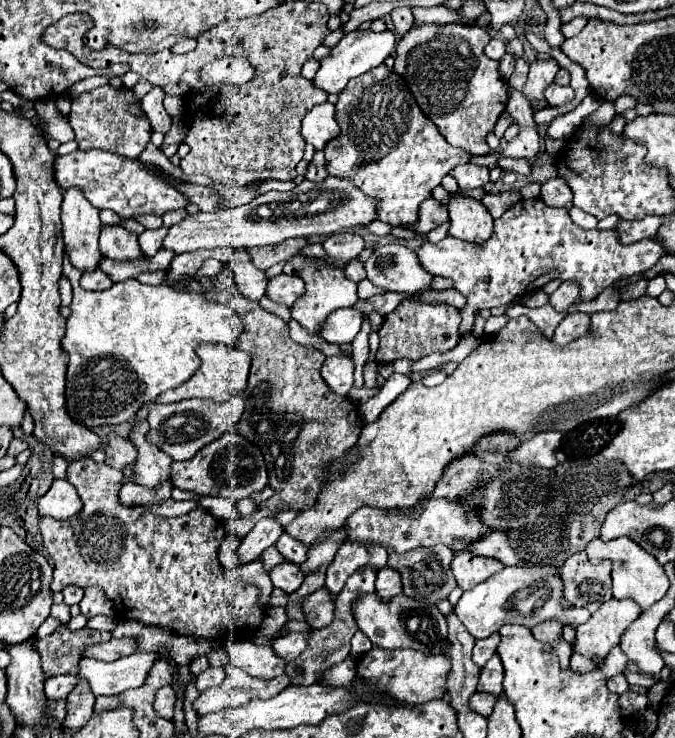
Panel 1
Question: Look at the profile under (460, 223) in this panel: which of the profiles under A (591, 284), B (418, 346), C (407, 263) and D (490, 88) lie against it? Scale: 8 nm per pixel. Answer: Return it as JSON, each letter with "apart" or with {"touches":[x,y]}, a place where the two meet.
{"A":{"touches":[472,242]},"B":"apart","C":"apart","D":"apart"}

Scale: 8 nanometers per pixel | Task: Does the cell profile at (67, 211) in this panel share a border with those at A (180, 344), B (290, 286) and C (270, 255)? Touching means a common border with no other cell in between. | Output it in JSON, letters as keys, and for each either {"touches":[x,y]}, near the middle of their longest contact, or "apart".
{"A":{"touches":[71,263]},"B":"apart","C":"apart"}

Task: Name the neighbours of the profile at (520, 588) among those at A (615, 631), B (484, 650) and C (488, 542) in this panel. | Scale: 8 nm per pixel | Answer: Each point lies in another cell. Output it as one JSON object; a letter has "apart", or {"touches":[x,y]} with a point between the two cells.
{"A":{"touches":[585,621]},"B":{"touches":[488,636]},"C":{"touches":[513,564]}}

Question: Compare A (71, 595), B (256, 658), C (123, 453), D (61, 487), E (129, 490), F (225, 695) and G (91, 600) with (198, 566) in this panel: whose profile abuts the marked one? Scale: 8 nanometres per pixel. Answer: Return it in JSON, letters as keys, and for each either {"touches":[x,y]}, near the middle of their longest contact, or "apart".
{"A":{"touches":[74,585]},"B":{"touches":[239,639]},"C":{"touches":[112,466]},"D":{"touches":[77,513]},"E":{"touches":[124,504]},"F":"apart","G":{"touches":[106,595]}}

